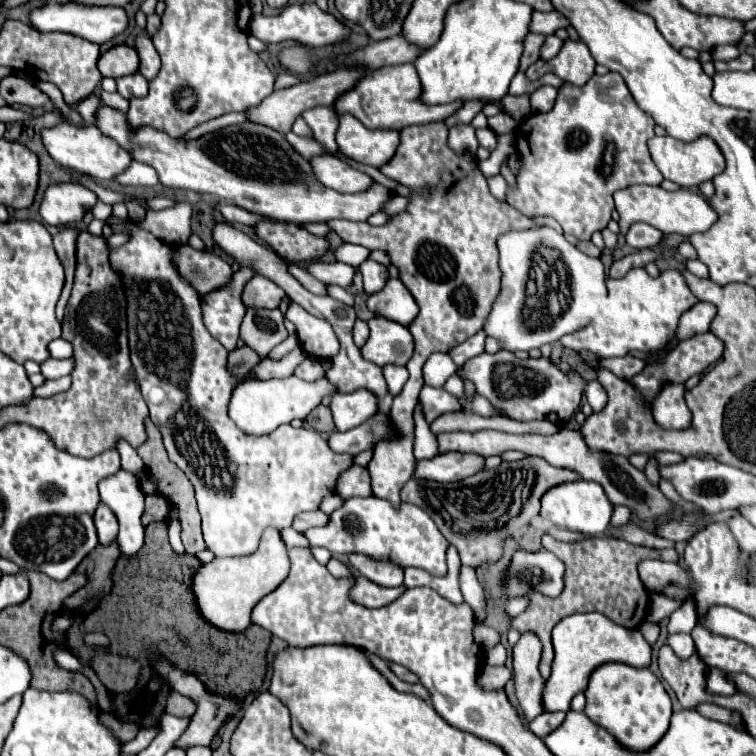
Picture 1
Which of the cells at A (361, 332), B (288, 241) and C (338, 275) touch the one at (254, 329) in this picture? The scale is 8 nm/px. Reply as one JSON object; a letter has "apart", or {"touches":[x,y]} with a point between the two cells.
{"A":"apart","B":"apart","C":"apart"}

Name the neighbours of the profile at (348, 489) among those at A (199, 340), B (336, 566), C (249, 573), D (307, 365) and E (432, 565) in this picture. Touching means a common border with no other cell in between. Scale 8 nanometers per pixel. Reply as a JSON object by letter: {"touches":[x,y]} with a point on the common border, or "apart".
{"A":{"touches":[339,475]},"B":"apart","C":"apart","D":"apart","E":{"touches":[357,496]}}

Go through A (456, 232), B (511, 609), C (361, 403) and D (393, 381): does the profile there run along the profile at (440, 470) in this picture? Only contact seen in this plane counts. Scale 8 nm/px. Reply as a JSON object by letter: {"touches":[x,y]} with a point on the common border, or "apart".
{"A":{"touches":[414,467]},"B":"apart","C":"apart","D":"apart"}

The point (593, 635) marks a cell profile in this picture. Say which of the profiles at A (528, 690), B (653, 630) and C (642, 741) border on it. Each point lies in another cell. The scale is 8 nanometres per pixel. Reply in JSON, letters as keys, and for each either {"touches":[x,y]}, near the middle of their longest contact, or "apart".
{"A":{"touches":[541,696]},"B":{"touches":[644,637]},"C":{"touches":[610,662]}}

